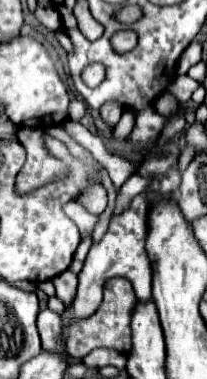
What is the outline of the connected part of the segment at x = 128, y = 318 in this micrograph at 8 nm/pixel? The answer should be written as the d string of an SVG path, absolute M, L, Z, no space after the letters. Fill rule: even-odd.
M114 277L110 281L106 281L106 287L104 287L104 301L102 305L98 307L98 311L84 319L84 323L76 323L72 325L70 329L70 337L68 337L68 353L72 353L72 357L86 357L92 349L98 349L98 347L110 347L110 349L116 349L120 353L130 353L132 349L132 311L134 311L134 305L136 305L136 295L134 295L134 289L130 285L128 279L122 279L122 277Z

